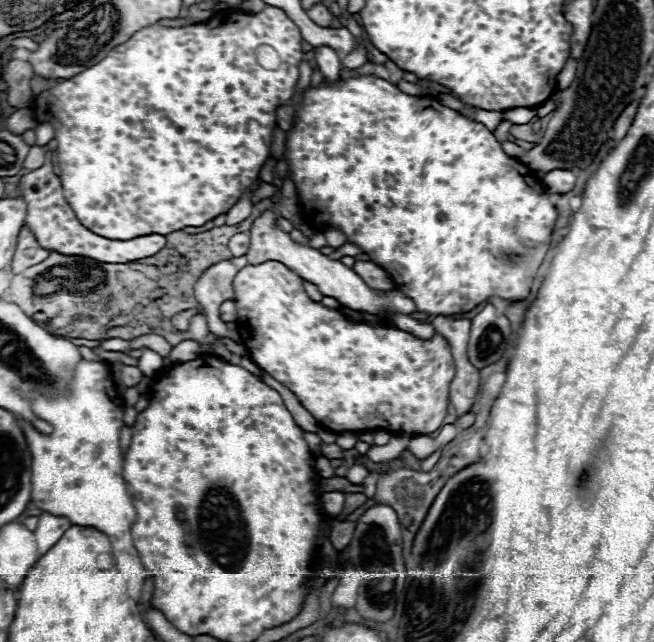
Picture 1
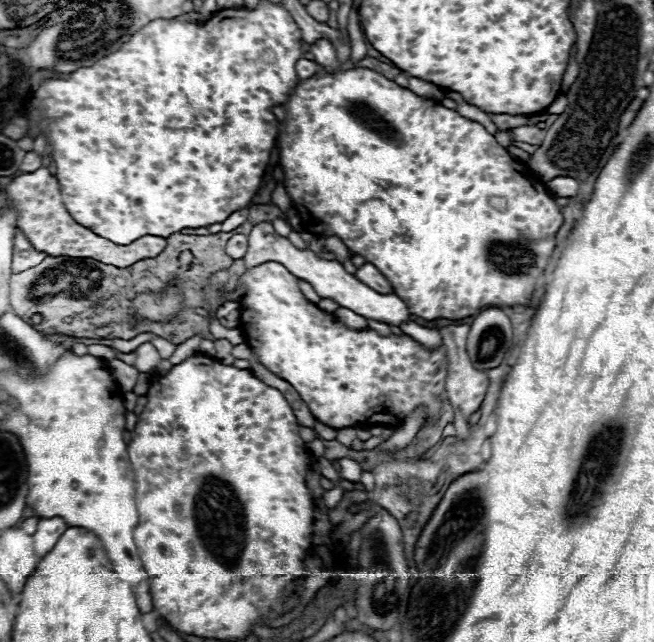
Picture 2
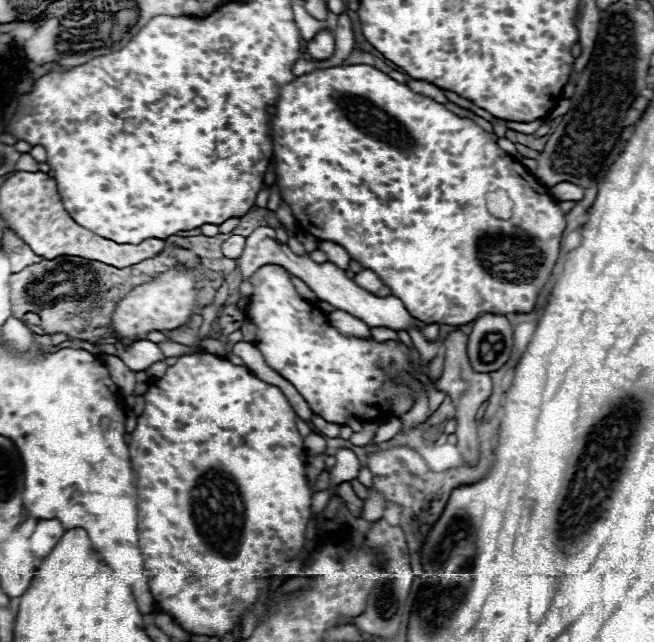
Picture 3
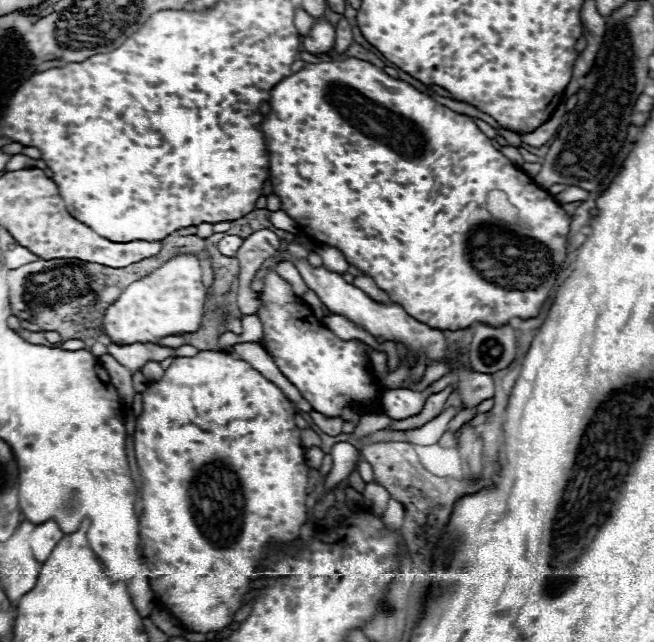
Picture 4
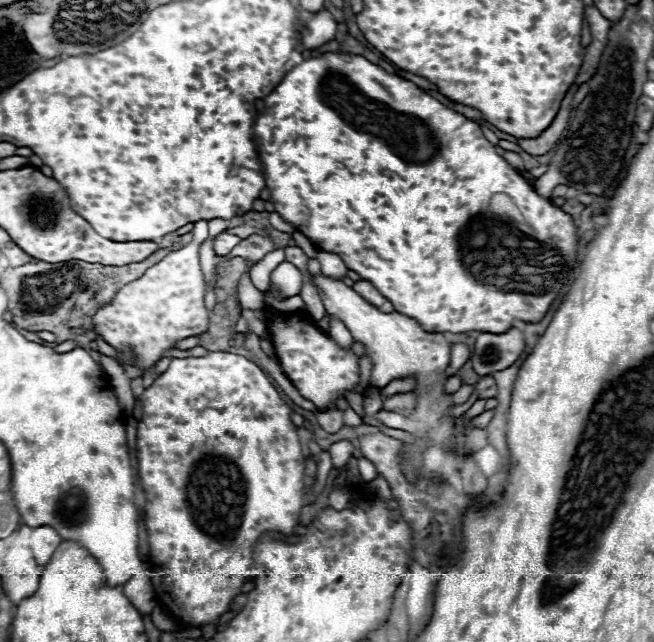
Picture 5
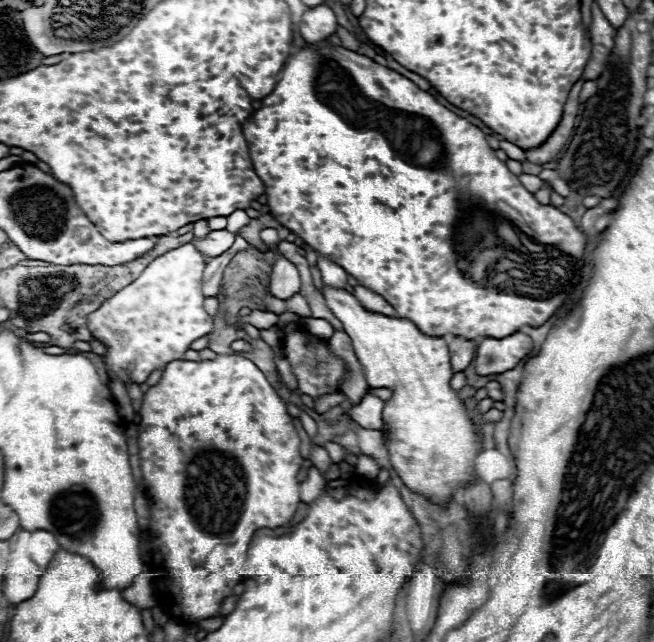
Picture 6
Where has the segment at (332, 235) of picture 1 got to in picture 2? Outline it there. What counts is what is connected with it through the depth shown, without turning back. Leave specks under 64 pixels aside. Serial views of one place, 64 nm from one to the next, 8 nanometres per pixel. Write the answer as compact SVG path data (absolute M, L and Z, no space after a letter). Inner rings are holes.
M330 236L330 238L326 238L326 242L324 242L324 248L328 250L328 252L332 252L334 256L336 256L336 260L338 262L346 262L348 258L350 258L350 252L348 252L348 248L344 246L344 242L340 240L340 238L336 238L336 236Z

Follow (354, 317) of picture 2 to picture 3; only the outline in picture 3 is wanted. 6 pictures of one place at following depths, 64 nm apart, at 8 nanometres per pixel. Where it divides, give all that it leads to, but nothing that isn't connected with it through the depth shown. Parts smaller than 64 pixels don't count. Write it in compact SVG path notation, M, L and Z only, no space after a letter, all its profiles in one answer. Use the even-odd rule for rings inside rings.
M342 310L330 312L330 314L328 314L328 322L330 322L340 334L346 334L346 336L356 336L356 338L360 338L360 336L370 338L370 336L372 336L372 334L370 334L370 328L368 328L362 320L354 318L354 316L350 316L348 312L342 312Z

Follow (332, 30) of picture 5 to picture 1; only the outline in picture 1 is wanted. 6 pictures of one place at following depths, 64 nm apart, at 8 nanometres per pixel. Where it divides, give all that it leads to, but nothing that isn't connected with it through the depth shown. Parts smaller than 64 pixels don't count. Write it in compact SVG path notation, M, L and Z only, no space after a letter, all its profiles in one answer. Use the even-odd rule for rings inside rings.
M318 46L314 48L314 52L316 52L318 68L324 74L324 80L336 82L340 78L340 60L336 50L332 50L330 46Z

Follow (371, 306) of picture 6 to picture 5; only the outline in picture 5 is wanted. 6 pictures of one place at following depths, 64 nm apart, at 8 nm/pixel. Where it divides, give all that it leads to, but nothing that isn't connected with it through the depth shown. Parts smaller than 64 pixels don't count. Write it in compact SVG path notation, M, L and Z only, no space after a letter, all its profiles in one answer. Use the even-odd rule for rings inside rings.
M360 280L352 286L354 290L358 290L358 294L362 294L362 298L366 298L366 302L370 302L372 306L378 306L378 310L394 310L392 304L366 280Z

